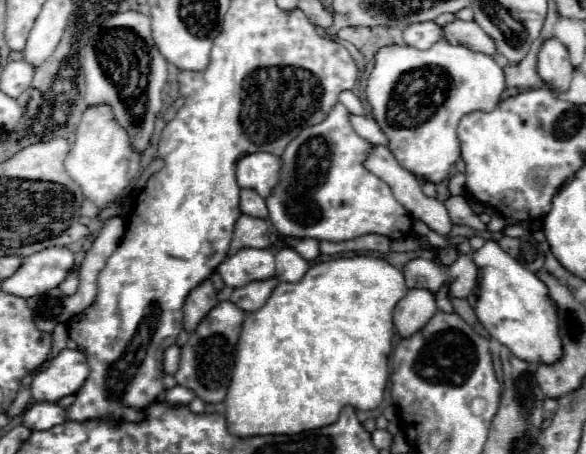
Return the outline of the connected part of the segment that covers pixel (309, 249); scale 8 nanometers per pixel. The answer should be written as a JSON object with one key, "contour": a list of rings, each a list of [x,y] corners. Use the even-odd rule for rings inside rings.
{"contour":[[[282,236],[282,240],[308,262],[312,262],[318,256],[318,240],[294,240],[294,236]]]}

